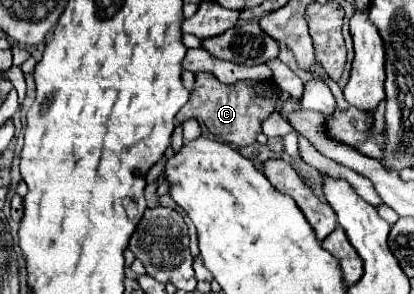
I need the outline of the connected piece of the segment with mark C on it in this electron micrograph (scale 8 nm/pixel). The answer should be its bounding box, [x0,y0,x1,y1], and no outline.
[177,73,275,147]

